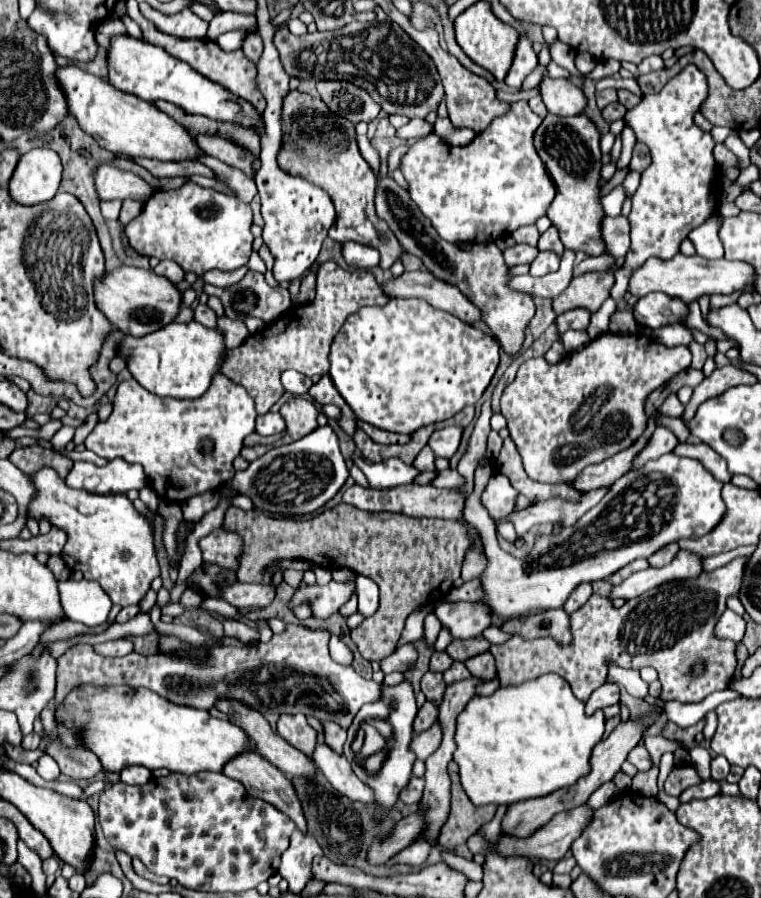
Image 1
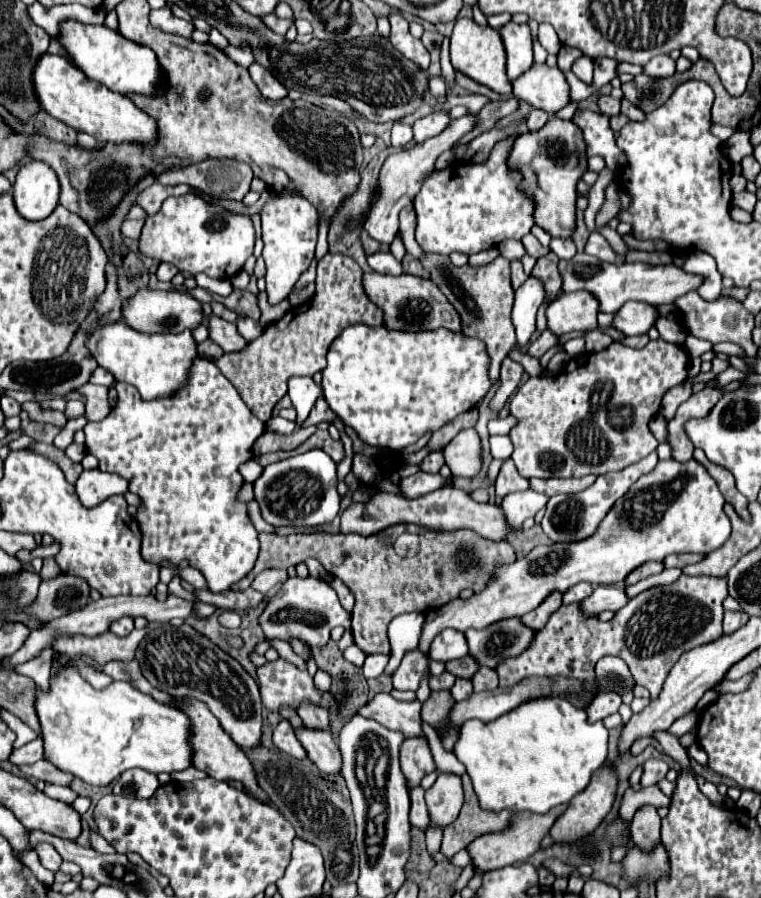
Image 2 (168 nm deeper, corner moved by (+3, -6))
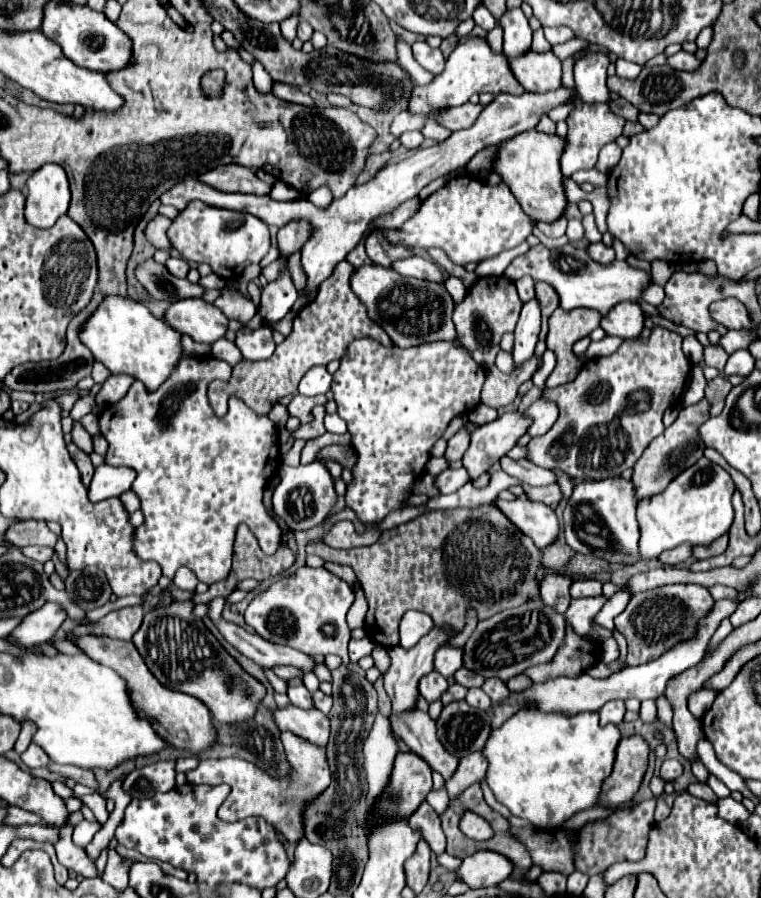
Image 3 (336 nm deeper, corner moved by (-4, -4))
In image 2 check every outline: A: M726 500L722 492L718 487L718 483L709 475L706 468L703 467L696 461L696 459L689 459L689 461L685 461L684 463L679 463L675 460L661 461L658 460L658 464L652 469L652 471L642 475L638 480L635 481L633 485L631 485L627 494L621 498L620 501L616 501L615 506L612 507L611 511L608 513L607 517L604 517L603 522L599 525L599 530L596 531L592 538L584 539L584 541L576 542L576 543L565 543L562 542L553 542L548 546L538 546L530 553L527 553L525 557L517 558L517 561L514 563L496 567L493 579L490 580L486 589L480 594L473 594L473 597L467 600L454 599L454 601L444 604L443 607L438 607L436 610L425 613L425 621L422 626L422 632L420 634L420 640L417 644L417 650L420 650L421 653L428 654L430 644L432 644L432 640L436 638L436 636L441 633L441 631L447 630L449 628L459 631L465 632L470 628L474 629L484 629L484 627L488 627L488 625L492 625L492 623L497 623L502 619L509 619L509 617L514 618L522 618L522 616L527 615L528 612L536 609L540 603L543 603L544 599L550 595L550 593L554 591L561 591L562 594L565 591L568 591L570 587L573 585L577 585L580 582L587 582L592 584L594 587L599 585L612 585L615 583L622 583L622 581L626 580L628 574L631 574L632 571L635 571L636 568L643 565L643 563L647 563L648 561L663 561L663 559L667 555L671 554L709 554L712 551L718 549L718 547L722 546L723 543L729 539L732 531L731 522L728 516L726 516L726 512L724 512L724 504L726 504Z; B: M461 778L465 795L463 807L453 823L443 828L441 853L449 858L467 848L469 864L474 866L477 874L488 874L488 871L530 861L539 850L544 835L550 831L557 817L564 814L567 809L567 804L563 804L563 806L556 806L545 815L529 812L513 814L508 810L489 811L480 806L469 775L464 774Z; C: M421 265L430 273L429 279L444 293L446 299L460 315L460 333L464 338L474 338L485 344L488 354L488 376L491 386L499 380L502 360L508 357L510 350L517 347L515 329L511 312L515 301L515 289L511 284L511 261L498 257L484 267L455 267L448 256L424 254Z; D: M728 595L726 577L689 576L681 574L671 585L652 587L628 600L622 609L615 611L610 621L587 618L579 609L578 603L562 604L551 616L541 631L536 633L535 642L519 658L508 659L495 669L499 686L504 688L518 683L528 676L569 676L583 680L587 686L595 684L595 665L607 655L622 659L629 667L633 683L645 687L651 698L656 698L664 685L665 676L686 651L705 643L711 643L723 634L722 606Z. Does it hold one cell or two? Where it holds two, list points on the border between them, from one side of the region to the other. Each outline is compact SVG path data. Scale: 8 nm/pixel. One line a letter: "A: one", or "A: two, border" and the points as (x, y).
A: one
B: two, border (513, 814), (510, 819), (510, 825), (502, 832), (482, 834), (474, 838), (467, 847)
C: one
D: one

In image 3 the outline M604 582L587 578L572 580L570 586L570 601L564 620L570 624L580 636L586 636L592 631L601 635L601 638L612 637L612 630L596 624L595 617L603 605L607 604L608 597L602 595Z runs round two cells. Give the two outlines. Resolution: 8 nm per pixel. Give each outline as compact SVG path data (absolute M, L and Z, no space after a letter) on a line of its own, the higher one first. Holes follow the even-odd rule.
M594 577L584 580L572 580L570 597L572 599L597 597L602 594L603 584L604 582L594 579Z
M602 594L597 597L572 599L564 614L564 620L580 636L586 636L587 633L593 631L601 635L603 640L608 639L613 635L612 630L596 624L595 621L596 614L599 614L599 610L607 604L607 600L608 597L604 597Z

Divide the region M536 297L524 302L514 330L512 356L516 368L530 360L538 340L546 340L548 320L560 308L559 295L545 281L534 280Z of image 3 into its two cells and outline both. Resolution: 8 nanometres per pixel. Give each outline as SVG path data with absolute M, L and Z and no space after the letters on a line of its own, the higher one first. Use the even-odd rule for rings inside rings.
M534 280L534 291L541 308L540 340L546 340L548 333L548 320L555 309L560 308L559 295L555 288L546 284L545 281Z
M537 296L524 302L514 330L512 356L516 368L530 360L540 339L541 308Z

